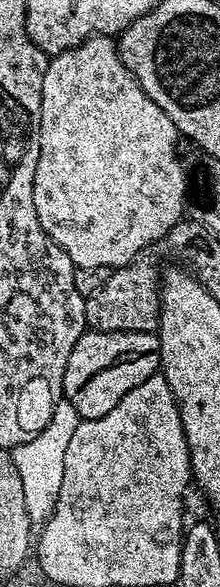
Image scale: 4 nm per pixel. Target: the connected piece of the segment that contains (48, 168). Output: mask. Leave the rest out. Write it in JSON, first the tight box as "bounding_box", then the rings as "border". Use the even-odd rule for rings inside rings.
{"bounding_box":[33,36,187,270],"border":[[[91,36],[76,48],[54,53],[48,59],[47,69],[43,75],[41,90],[41,134],[39,135],[39,157],[33,182],[33,202],[37,206],[37,218],[45,229],[51,242],[61,246],[65,254],[74,262],[76,268],[107,267],[110,270],[122,268],[140,255],[142,248],[150,246],[154,240],[162,241],[171,231],[174,224],[179,223],[184,215],[183,207],[187,204],[187,172],[175,153],[175,147],[181,141],[181,133],[171,121],[171,113],[167,108],[157,106],[145,90],[135,81],[130,68],[123,64],[116,41],[109,36]]]}

